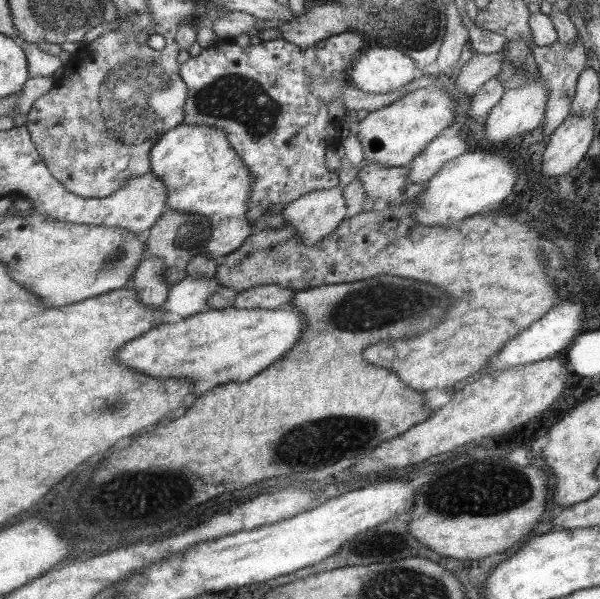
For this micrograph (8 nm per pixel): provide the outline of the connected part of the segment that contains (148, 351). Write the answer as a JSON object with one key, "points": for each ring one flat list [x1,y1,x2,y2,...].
{"points":[[235,306,220,310,197,313,179,323,161,323,148,333,128,342,120,348,118,358,125,366,134,368,141,374,155,378,191,378,209,380,215,384,227,382,247,382,253,376,267,369,272,362,285,356,289,349,300,340,305,318,295,307,280,306,273,310,237,309]]}

